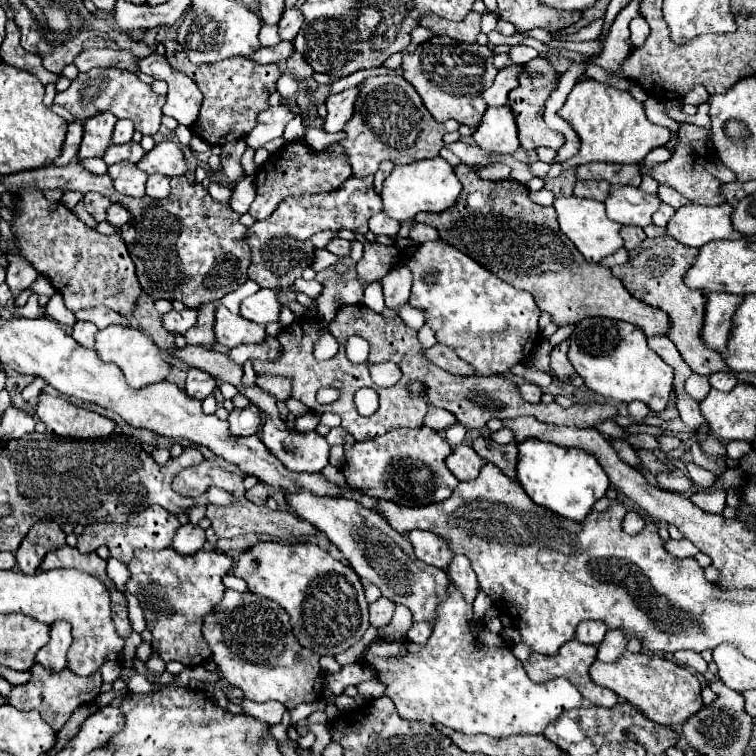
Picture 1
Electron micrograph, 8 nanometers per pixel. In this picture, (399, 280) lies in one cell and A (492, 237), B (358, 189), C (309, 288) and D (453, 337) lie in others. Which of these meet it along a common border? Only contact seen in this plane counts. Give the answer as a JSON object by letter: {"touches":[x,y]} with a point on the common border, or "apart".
{"A":"apart","B":"apart","C":"apart","D":{"touches":[411,279]}}

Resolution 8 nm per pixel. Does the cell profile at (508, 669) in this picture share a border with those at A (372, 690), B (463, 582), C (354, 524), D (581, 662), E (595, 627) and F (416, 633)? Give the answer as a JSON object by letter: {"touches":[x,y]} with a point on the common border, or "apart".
{"A":{"touches":[382,684]},"B":{"touches":[460,593]},"C":{"touches":[440,603]},"D":{"touches":[555,678]},"E":"apart","F":{"touches":[421,644]}}

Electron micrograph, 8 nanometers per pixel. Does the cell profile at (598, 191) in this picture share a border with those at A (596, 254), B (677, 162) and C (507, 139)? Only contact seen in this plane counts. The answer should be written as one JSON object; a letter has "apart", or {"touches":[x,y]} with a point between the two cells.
{"A":{"touches":[588,198]},"B":"apart","C":"apart"}

